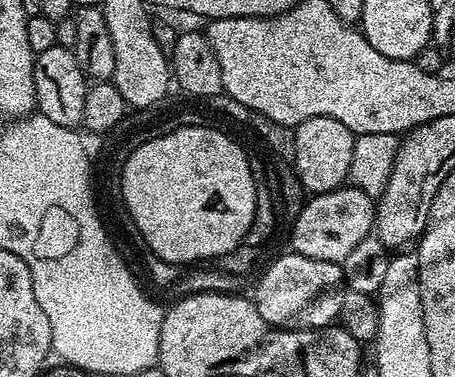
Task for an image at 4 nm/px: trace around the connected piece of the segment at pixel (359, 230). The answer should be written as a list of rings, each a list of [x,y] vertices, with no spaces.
[[[346,184],[327,194],[313,195],[292,219],[291,226],[294,226],[290,230],[293,253],[341,264],[360,240],[371,237],[376,226],[376,202],[357,186]]]

